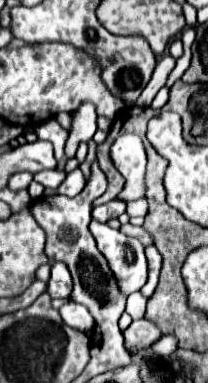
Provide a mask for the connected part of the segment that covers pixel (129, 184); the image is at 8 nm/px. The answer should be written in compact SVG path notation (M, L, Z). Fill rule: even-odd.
M136 134L118 136L110 148L110 158L126 180L126 186L118 194L118 200L130 202L130 200L144 198L146 152L144 152L142 138Z

